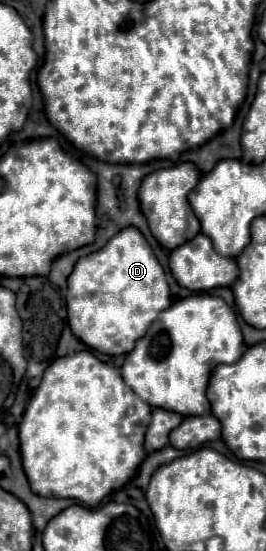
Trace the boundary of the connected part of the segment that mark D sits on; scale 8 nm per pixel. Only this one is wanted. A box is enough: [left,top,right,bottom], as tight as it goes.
[68,226,170,354]

